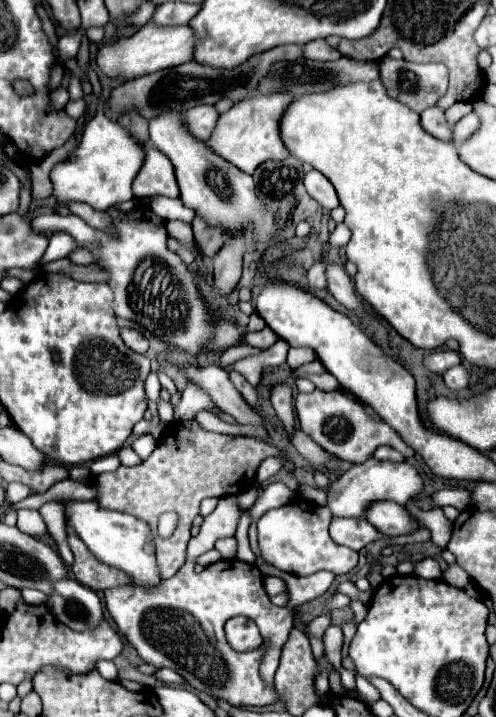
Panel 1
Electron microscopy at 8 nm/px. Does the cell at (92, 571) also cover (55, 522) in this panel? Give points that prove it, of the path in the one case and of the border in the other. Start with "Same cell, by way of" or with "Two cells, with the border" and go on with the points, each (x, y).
Two cells, with the border (68, 529), (67, 533), (69, 546), (71, 548), (71, 552), (73, 552), (73, 556), (75, 556), (75, 562), (73, 562), (73, 565), (70, 569)

